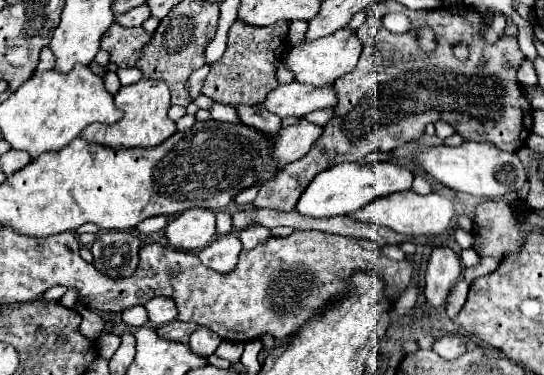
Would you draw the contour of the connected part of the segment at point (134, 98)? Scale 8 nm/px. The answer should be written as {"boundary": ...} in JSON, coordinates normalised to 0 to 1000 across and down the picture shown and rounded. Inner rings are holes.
{"boundary":[[[257,213],[239,229],[221,229],[210,256],[210,283],[228,299],[224,320],[206,336],[173,331],[151,347],[147,368],[195,395],[283,395],[294,379],[309,373],[324,352],[324,325],[309,315],[313,293],[313,245],[298,213]]]}

